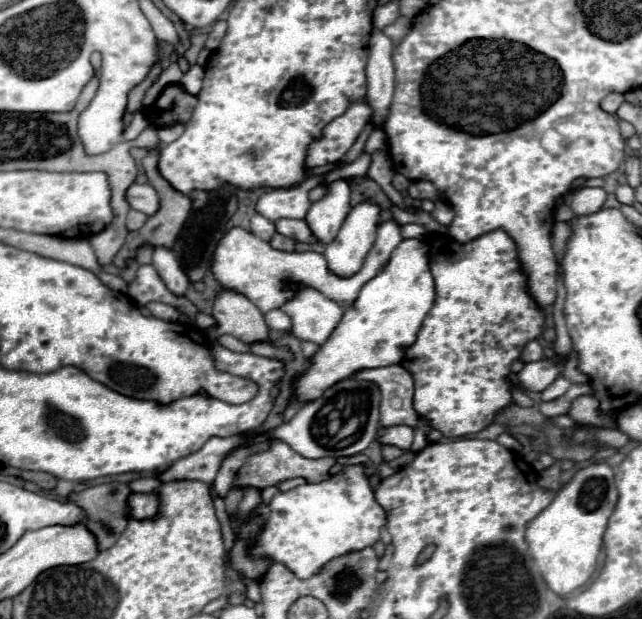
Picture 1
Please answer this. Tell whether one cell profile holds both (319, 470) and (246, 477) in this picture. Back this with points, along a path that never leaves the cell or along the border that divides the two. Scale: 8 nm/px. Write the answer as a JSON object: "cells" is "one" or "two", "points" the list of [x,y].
{"cells":"one","points":[[309,472]]}

